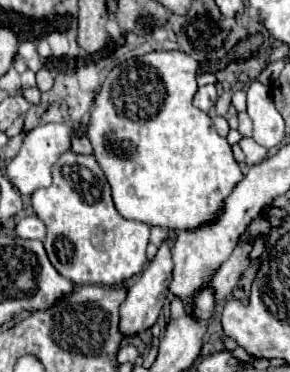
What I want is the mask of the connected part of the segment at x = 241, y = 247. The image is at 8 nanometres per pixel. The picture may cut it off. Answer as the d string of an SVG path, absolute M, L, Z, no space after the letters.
M242 234L236 250L232 252L232 258L228 258L228 262L224 262L224 266L220 266L220 270L216 272L216 278L212 280L216 304L226 300L230 296L230 292L234 290L234 286L238 284L242 272L248 266L248 250L250 250L250 246L246 244L246 234Z

